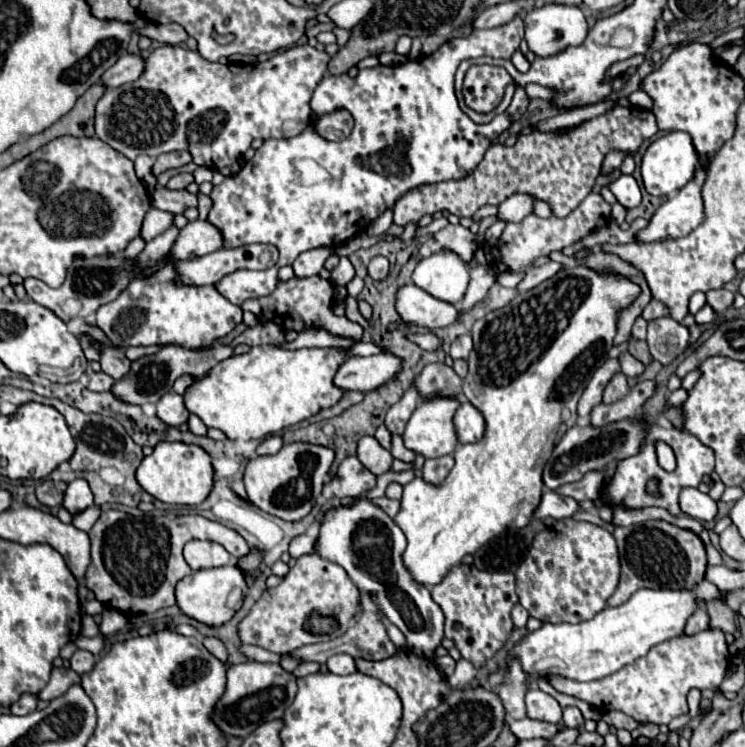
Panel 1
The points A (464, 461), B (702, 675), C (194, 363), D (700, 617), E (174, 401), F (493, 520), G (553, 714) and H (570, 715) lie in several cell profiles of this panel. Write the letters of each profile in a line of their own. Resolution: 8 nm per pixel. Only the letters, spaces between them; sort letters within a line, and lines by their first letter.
A F
B
C
D
E
G
H

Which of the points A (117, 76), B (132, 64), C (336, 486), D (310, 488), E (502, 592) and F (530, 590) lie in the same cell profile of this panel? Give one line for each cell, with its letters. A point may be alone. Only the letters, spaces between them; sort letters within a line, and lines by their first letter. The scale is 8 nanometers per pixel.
A B
C
D
E
F

